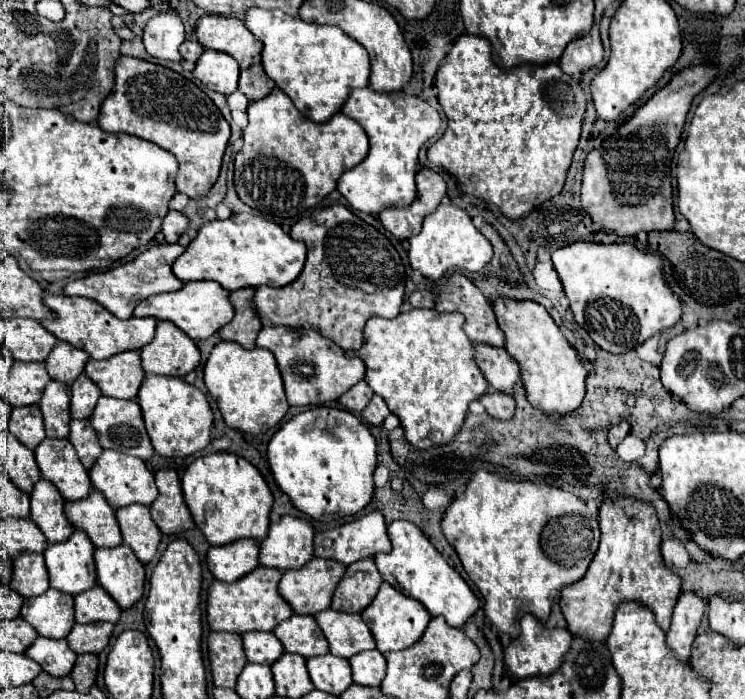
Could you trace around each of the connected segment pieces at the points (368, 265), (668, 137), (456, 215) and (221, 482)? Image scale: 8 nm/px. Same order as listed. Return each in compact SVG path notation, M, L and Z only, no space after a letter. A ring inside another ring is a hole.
M333 204L309 218L301 218L289 232L293 240L301 240L307 246L307 262L297 276L287 286L255 288L255 308L263 326L289 326L321 332L325 338L333 340L343 350L359 350L363 346L363 326L373 316L395 318L401 312L401 298L405 296L405 266L385 234L357 218L343 204Z
M695 64L691 68L685 68L683 72L675 74L671 82L657 90L653 98L649 98L631 120L627 120L613 136L605 138L603 144L595 150L591 150L585 158L583 168L583 186L581 186L581 206L591 216L593 224L597 224L607 234L617 234L619 238L631 238L637 236L641 230L649 230L649 218L653 212L653 230L673 230L675 226L675 214L673 214L673 192L671 192L671 158L679 144L683 124L689 112L689 106L697 92L701 92L717 74L715 68Z
M439 204L433 214L423 220L423 228L417 236L409 238L409 264L413 270L421 272L429 280L439 280L447 270L463 270L463 272L479 272L483 270L491 258L493 248L489 240L473 226L469 214L453 204Z
M209 454L193 460L181 478L187 508L211 546L225 546L241 538L263 540L269 530L273 496L259 470L235 454Z

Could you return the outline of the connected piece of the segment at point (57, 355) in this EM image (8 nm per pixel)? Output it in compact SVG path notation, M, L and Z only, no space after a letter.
M59 342L49 358L45 360L47 372L53 380L63 382L63 384L73 384L73 380L83 372L85 362L89 360L89 354L67 344L67 342Z

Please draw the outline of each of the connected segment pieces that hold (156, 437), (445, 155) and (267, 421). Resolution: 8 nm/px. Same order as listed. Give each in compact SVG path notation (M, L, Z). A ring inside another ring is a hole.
M147 374L139 394L137 402L143 410L145 428L149 432L151 444L157 454L167 458L177 456L189 456L199 450L203 450L211 440L211 428L213 428L213 412L211 406L201 390L187 384L181 378L171 376L155 376Z
M463 34L439 66L435 74L439 104L449 120L445 134L427 150L431 164L441 166L459 180L459 190L489 204L495 204L509 220L525 218L537 204L557 196L563 190L573 152L581 136L587 98L579 88L579 78L573 78L557 64L517 66L503 70L491 60L491 44L481 36Z
M237 342L215 344L205 362L205 386L217 402L225 424L235 430L263 434L277 426L289 410L275 356L261 348L245 350Z

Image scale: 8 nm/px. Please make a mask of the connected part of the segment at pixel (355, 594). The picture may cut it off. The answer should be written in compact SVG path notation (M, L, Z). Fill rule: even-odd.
M365 558L347 566L335 594L331 600L331 608L339 612L361 612L375 598L383 578L373 562L373 558Z

